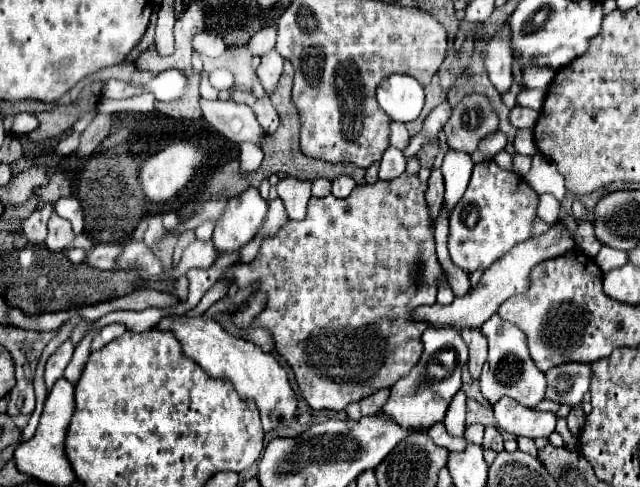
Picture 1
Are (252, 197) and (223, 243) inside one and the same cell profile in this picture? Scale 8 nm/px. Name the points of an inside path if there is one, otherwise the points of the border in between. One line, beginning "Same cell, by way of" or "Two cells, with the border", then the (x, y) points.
Same cell, by way of (234, 220)

